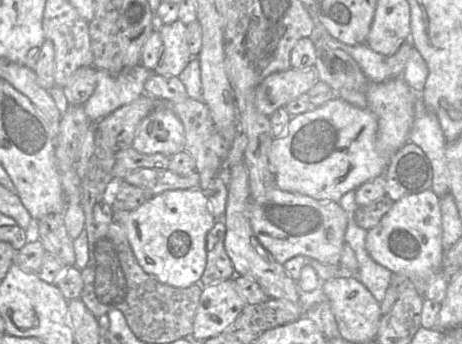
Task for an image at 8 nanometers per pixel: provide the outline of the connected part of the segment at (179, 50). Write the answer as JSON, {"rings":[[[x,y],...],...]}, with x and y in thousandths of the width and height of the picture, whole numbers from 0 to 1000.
{"rings":[[[383,58],[346,73],[342,90],[353,154],[331,212],[385,224],[416,166],[403,119],[403,73]]]}

